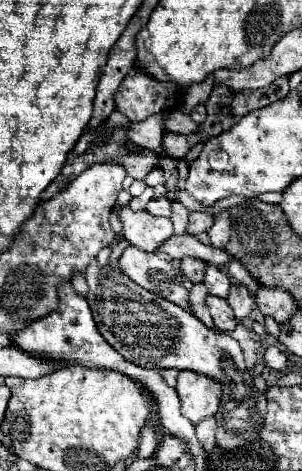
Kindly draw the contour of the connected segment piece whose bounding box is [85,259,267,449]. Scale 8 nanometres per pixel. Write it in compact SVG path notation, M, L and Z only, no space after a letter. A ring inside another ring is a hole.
M93 259L85 269L85 279L89 285L87 303L93 311L93 319L105 341L115 347L127 361L147 367L147 369L191 369L201 375L219 379L223 387L227 385L227 395L221 399L221 409L217 411L217 445L223 449L235 449L251 439L257 439L259 429L265 421L265 395L253 385L243 361L243 351L239 343L217 329L205 327L191 311L185 311L159 295L143 291L137 283L131 283L123 271L117 271L111 263L99 267Z

